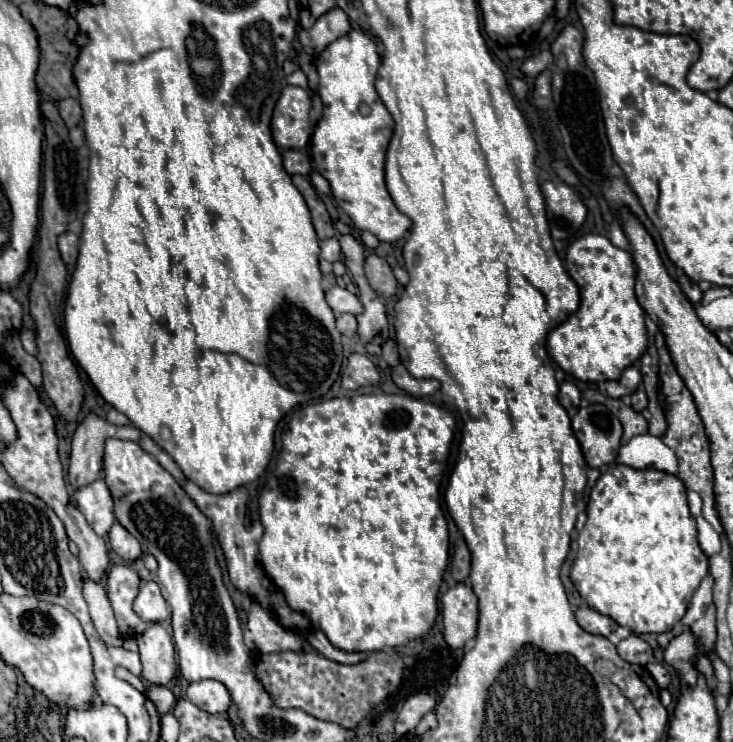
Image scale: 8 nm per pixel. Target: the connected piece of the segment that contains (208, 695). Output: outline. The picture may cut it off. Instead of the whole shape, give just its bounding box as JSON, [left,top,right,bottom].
[188,681,232,713]

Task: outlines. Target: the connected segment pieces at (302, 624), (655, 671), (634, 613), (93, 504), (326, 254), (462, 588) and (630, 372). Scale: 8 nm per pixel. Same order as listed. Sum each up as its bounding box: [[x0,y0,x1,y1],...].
[[184,481,308,631],[646,661,670,689],[570,463,708,633],[74,477,114,537],[320,237,342,263],[442,583,478,649],[606,367,642,399]]

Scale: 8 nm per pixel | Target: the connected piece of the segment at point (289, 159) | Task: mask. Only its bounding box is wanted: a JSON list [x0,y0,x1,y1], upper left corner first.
[282,149,312,175]

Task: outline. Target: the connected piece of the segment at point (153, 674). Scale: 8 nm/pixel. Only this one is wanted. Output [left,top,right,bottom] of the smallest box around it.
[136,623,176,685]

